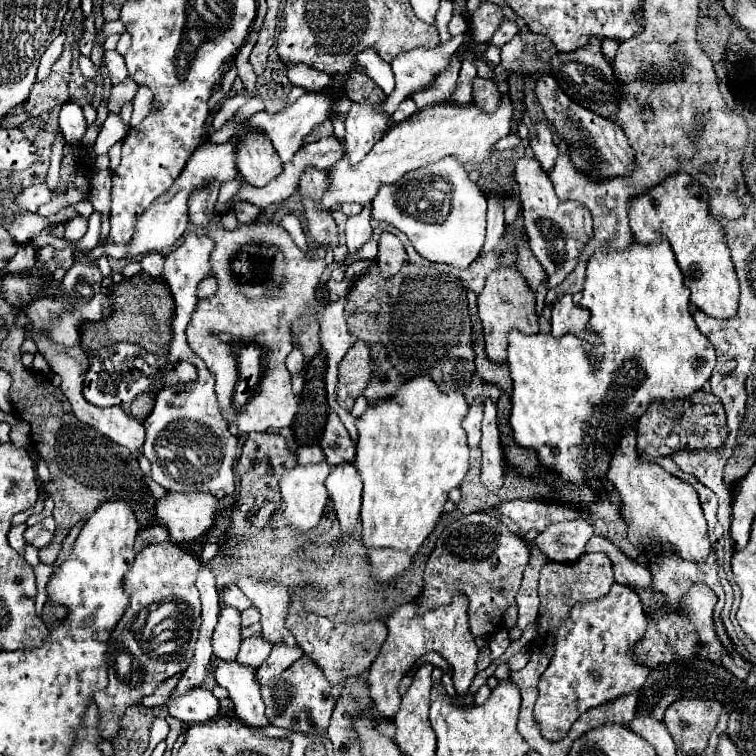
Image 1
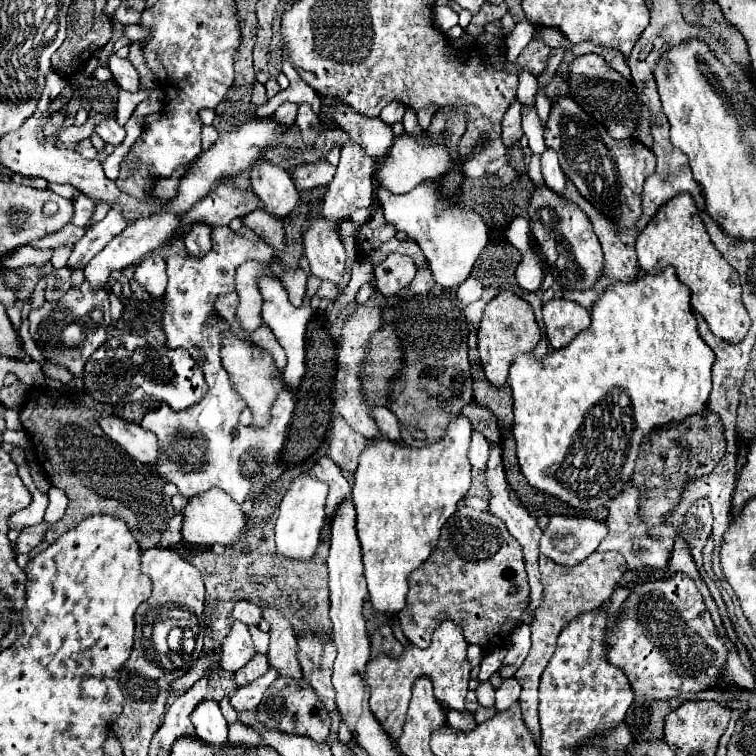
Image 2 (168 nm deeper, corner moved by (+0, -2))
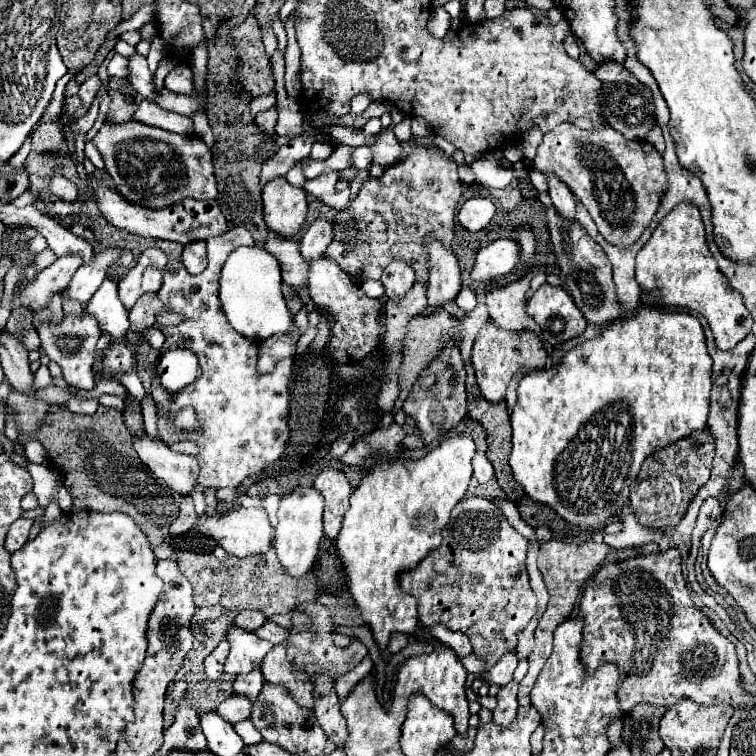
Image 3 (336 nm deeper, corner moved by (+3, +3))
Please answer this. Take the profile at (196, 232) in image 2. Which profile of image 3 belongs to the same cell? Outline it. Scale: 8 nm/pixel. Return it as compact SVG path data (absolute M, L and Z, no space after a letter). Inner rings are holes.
M190 243L184 247L182 263L188 273L202 273L206 267L206 243Z

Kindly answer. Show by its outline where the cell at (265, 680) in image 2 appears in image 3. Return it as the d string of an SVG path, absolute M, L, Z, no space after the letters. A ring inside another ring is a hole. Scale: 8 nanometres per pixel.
M232 695L232 697L224 699L216 707L216 713L222 715L222 719L230 721L232 725L236 725L238 721L250 719L250 711L252 711L252 703L246 697L238 697L238 695Z

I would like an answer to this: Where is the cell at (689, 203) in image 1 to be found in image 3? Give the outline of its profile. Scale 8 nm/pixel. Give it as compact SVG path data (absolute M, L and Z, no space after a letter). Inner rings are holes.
M682 203L660 221L636 255L636 281L644 293L658 291L656 301L662 307L684 307L700 313L708 321L718 349L732 349L750 333L752 315L746 311L742 295L718 271L706 245L704 223L694 205Z

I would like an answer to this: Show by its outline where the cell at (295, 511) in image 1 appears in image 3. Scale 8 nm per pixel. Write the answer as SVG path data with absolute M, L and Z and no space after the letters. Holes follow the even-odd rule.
M302 487L302 489L292 491L288 497L282 497L282 503L278 509L274 549L276 549L280 565L292 577L302 577L304 573L308 573L314 567L318 547L324 537L322 509L324 509L324 499L314 487Z

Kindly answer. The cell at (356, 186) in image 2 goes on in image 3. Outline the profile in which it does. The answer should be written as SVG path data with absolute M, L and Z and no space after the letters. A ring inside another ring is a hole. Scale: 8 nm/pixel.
M316 219L308 231L304 233L302 241L300 241L300 253L306 261L314 261L318 257L324 255L326 247L330 245L332 239L332 227L328 221L324 219Z

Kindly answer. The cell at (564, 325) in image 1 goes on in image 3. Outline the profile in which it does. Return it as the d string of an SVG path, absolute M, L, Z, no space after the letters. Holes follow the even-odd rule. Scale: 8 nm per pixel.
M544 283L526 303L526 313L538 323L540 335L552 347L558 347L572 337L580 337L586 329L586 319L562 287Z

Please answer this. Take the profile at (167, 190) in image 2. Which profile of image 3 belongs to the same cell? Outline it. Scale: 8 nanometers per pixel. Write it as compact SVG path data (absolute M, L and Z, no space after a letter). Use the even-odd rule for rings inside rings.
M104 121L102 129L92 139L98 151L102 153L102 159L106 163L108 175L114 179L118 193L124 199L130 199L132 203L144 203L144 207L170 207L174 203L180 203L186 197L194 199L216 199L216 177L212 167L212 151L210 147L196 135L178 135L172 131L164 131L158 127L144 125L140 121L124 121L124 123L108 123Z

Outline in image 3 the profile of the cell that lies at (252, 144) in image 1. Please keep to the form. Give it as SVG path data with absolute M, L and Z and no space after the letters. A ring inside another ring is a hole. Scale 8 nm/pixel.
M280 177L266 183L262 191L262 201L266 227L278 237L296 237L308 213L304 191L292 187L286 179Z

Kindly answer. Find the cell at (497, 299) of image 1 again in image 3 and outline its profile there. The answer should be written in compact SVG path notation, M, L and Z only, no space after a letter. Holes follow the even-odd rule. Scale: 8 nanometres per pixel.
M488 321L472 347L472 367L476 373L476 383L480 387L482 397L486 397L492 403L504 401L506 397L506 389L508 383L514 375L528 375L536 369L542 369L546 365L546 357L548 353L542 347L542 341L532 335L530 331L520 331L520 333L512 333L512 331L502 331L500 327L496 327L492 321Z

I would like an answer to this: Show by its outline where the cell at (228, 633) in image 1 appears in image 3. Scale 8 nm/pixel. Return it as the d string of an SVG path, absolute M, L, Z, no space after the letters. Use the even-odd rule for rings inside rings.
M232 627L226 635L230 641L230 655L224 663L224 673L240 675L250 673L262 665L262 659L272 649L270 641L256 637L254 633L242 631L240 627Z

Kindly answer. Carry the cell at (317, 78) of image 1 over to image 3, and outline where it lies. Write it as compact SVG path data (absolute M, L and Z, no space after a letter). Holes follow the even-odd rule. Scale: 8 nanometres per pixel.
M395 107L395 116L393 117L392 125L380 133L380 139L374 145L370 145L370 149L374 153L374 163L380 163L382 167L390 167L390 165L402 161L402 145L394 137L393 127L405 117L406 114L402 114Z

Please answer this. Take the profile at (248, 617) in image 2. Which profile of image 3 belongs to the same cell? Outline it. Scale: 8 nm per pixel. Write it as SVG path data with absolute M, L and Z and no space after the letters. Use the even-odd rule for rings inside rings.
M242 611L236 617L236 627L242 627L244 631L256 631L266 623L266 617L258 611Z

